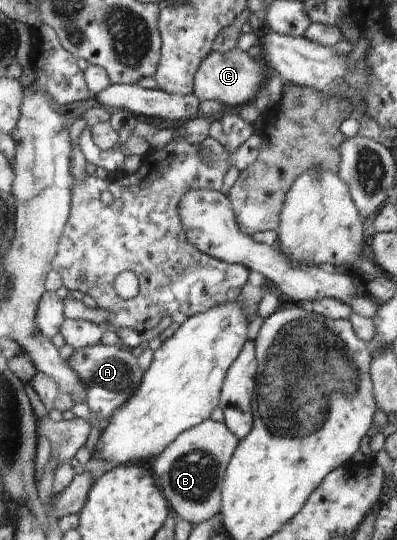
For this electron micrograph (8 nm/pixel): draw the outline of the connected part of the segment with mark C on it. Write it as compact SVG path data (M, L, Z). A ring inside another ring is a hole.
M233 48L228 52L211 51L199 64L194 75L194 94L204 101L215 99L221 101L223 105L240 109L247 103L254 102L256 95L262 88L263 83L267 83L265 76L267 65L260 57L251 58L247 52L242 52L239 48Z

